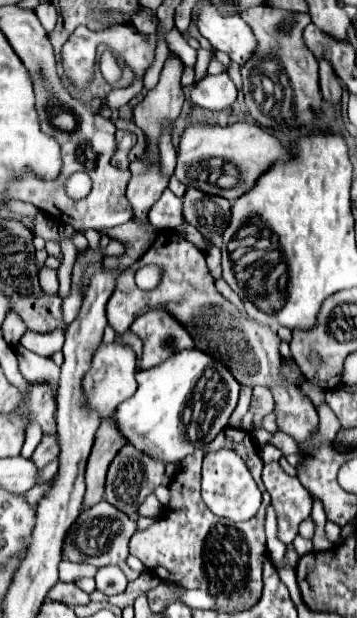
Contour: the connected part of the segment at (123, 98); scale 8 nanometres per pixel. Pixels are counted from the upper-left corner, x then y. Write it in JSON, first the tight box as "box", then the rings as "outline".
{"box":[108,79,143,122],"outline":[[[136,79],[132,82],[132,86],[122,88],[122,90],[112,90],[112,92],[108,94],[108,106],[110,106],[110,110],[112,110],[111,120],[113,120],[113,122],[119,117],[118,108],[124,106],[124,104],[128,104],[142,89],[143,80]]]}

